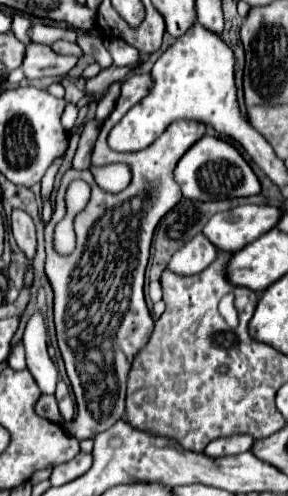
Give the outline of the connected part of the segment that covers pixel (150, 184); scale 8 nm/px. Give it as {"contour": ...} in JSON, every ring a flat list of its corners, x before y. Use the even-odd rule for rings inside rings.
{"contour":[[133,72,125,78,115,108,103,122,91,154,91,166,127,162,133,172,127,190,109,194,95,184,91,170,67,170,55,194,53,218,45,226,45,274,53,288,57,344,77,400,77,416,71,422,63,422,61,428,77,440,95,438,95,434,107,430,125,414,125,382,131,360,141,346,147,344,153,330,153,318,143,296,143,274,151,238,157,222,181,200,179,184,173,178,179,158,205,134,203,122,177,120,153,144,139,152,119,154,111,150,107,146,107,134,141,98,149,94,151,84,153,78,145,72],[75,178,89,182,91,200,85,210,75,216,75,252,71,256,59,256,53,250,53,228,65,216,65,190]]}

